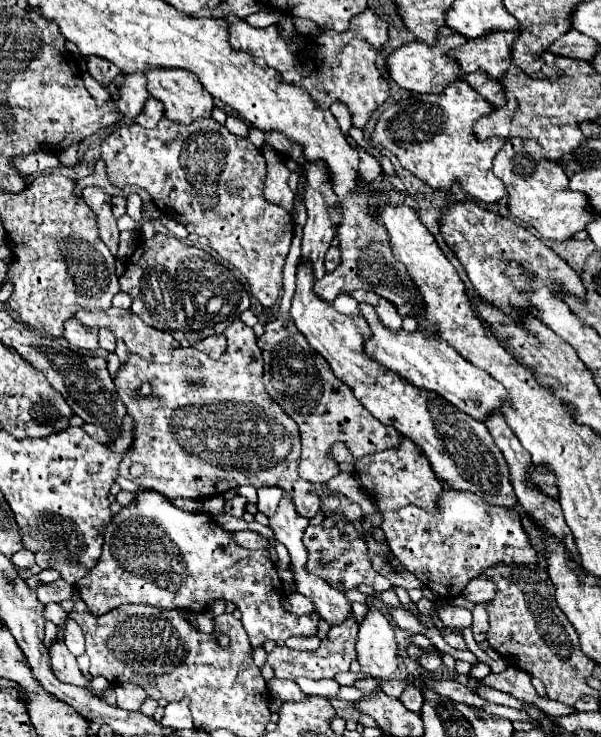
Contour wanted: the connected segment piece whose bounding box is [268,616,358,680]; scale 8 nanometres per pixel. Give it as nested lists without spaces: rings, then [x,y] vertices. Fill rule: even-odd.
[[[350,616],[344,624],[340,624],[338,628],[330,628],[328,636],[322,640],[320,648],[316,652],[298,652],[298,650],[290,650],[286,646],[276,646],[270,654],[268,654],[268,664],[274,668],[276,678],[286,678],[286,680],[296,680],[300,676],[312,678],[312,680],[320,680],[320,678],[334,678],[334,674],[338,672],[348,672],[350,662],[356,660],[356,624],[354,618]]]

